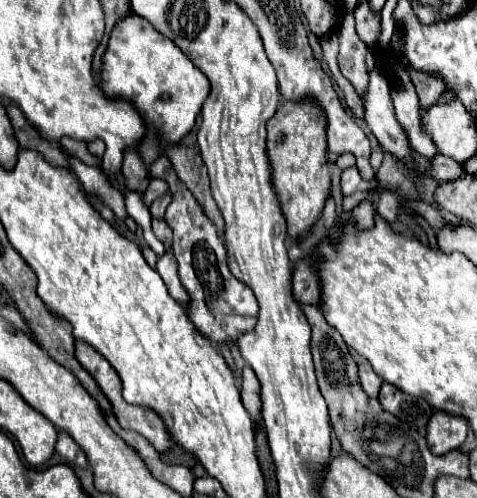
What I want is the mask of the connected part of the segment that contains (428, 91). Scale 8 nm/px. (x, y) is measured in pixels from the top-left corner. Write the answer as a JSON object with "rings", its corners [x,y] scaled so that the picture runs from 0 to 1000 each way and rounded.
{"rings":[[[847,131],[847,139],[855,143],[860,163],[864,163],[872,187],[881,195],[881,215],[901,219],[918,203],[918,195],[935,183],[931,159],[922,159],[918,151],[897,151],[897,147],[889,151],[889,147],[872,143],[872,139],[864,139],[860,131]]]}

